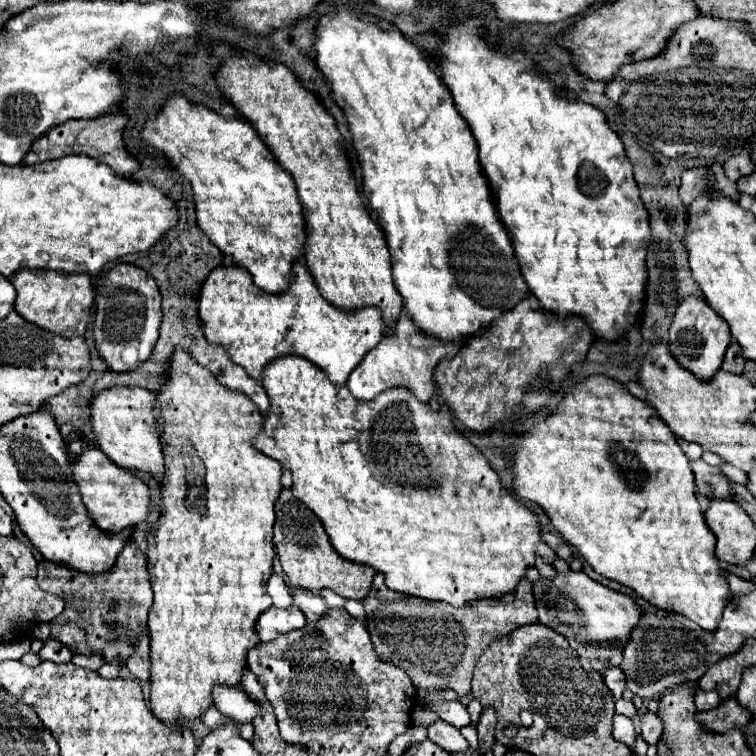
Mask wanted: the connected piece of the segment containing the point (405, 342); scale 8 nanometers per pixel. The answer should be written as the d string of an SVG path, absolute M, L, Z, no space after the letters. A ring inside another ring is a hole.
M400 316L396 328L388 336L384 336L376 348L368 352L358 368L350 374L346 386L356 400L366 402L388 388L408 388L420 402L430 402L436 394L434 368L442 358L452 358L452 354L458 350L460 344L426 336L408 316Z

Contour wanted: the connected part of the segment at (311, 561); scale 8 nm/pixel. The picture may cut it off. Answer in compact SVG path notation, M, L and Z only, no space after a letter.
M282 490L276 500L276 522L274 522L274 548L278 552L282 570L288 582L296 588L304 588L308 592L318 594L322 588L330 588L336 594L352 600L364 600L368 590L372 588L374 568L364 564L354 564L344 560L330 544L328 534L318 520L318 516L298 498L290 494L290 490Z

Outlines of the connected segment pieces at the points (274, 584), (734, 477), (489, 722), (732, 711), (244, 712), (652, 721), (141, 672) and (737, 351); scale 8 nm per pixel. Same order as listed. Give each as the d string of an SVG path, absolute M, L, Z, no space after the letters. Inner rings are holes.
M272 574L270 580L268 580L268 594L272 596L274 600L274 606L280 606L280 608L286 608L292 604L292 596L288 592L288 586L284 582L282 576L278 574Z
M724 464L722 466L722 472L732 480L732 482L736 482L736 484L742 484L742 486L746 486L746 480L748 480L748 476L742 472L742 470L734 470L730 464Z
M484 708L482 718L478 722L478 754L484 754L494 748L494 728L496 728L496 710L494 708Z
M730 698L728 702L724 700L724 704L720 704L714 710L696 712L696 720L706 730L712 730L712 732L726 732L728 728L738 728L744 732L750 718L752 718L750 712L744 710L742 706L738 706L736 698Z
M214 686L214 704L222 714L236 722L252 722L260 714L260 706L252 702L244 690L238 688Z
M646 712L642 716L642 734L640 736L648 744L656 746L658 740L660 740L660 734L662 734L662 722L660 722L660 718L656 714L652 714L652 712Z
M142 638L138 642L138 648L132 658L128 658L126 668L132 672L132 676L140 682L150 680L150 654L148 654L148 638Z
M732 340L732 344L728 346L728 350L726 350L726 358L724 358L724 364L722 364L722 368L726 370L726 372L734 372L734 374L742 374L742 370L744 370L744 356L742 356L742 348L740 348L740 344L736 342L736 340Z

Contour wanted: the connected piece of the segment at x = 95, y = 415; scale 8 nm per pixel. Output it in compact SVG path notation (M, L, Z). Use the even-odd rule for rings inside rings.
M112 388L94 396L90 404L92 430L98 438L100 450L108 454L120 468L146 472L152 476L164 474L164 456L160 444L160 430L152 416L156 394L144 388Z

